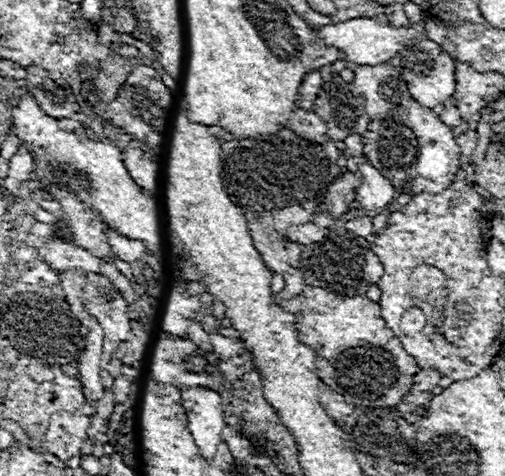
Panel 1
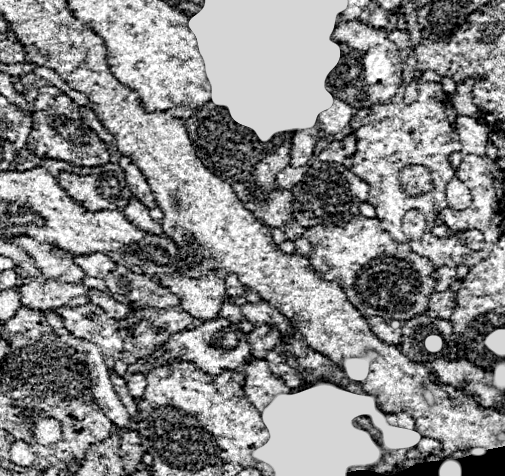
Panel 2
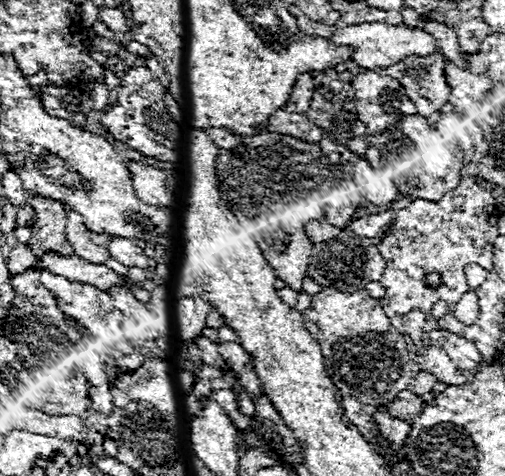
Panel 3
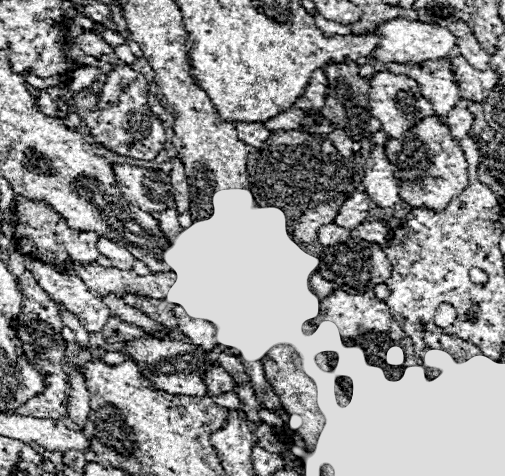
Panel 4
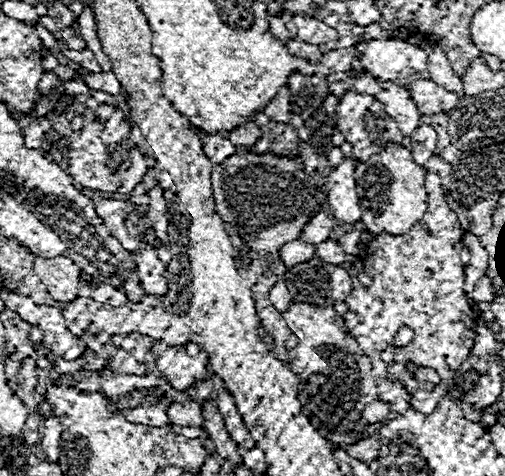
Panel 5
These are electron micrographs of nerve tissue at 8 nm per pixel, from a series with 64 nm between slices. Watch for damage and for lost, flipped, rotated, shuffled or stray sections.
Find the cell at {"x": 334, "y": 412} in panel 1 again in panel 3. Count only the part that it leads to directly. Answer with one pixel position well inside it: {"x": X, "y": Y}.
{"x": 361, "y": 416}

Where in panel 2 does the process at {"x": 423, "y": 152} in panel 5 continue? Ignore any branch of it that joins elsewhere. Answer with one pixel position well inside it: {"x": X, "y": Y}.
{"x": 379, "y": 19}

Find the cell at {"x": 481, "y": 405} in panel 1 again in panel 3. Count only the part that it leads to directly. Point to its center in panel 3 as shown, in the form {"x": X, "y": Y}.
{"x": 474, "y": 442}

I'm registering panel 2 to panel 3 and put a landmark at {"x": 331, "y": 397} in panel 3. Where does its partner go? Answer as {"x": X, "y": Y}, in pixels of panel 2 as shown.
{"x": 364, "y": 325}

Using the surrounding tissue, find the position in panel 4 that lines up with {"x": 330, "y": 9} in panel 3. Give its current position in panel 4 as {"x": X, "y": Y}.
{"x": 346, "y": 6}

